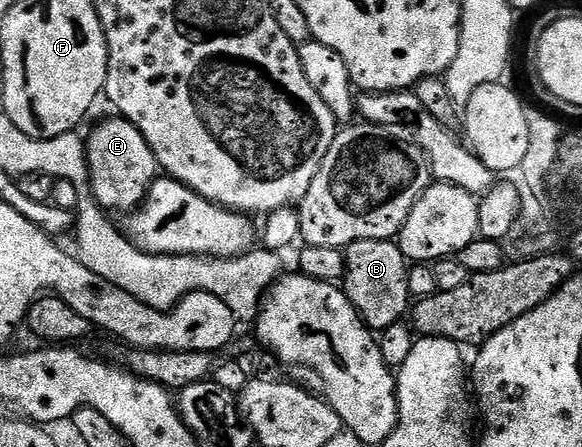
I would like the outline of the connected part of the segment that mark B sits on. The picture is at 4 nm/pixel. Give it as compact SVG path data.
M364 239L352 243L344 252L344 288L365 324L376 333L399 324L403 318L401 316L411 308L412 298L408 291L408 262L397 240Z

